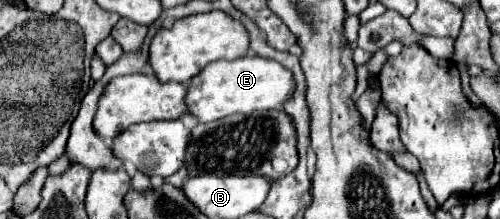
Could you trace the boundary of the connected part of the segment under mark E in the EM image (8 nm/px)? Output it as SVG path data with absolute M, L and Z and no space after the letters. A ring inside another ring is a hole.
M242 56L238 60L218 60L208 64L194 80L188 82L186 108L200 124L214 122L232 114L252 114L256 110L282 108L294 90L292 74L274 60L260 56Z

